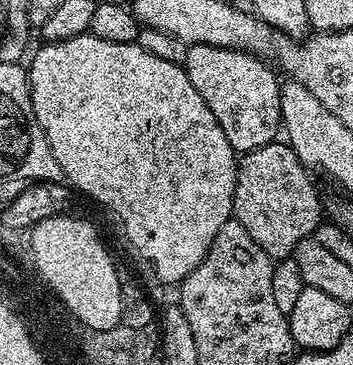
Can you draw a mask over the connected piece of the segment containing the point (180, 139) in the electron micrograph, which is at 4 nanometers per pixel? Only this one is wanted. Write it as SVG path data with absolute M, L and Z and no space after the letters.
M87 32L65 41L50 41L41 46L36 54L31 54L32 65L27 66L28 85L32 89L34 115L50 143L54 159L58 159L62 167L67 184L73 190L81 189L86 196L93 197L98 204L105 205L110 212L116 213L129 243L152 264L158 280L173 283L183 281L186 275L190 275L190 271L194 271L194 267L198 267L198 263L202 263L210 243L214 243L214 235L222 231L222 223L226 223L232 217L238 154L230 147L230 139L226 139L222 127L218 127L214 111L210 111L210 107L206 107L206 99L202 99L202 95L194 91L194 83L190 83L183 65L166 63L166 59L150 55L150 51L143 49L139 43L106 43L106 39L98 39Z

